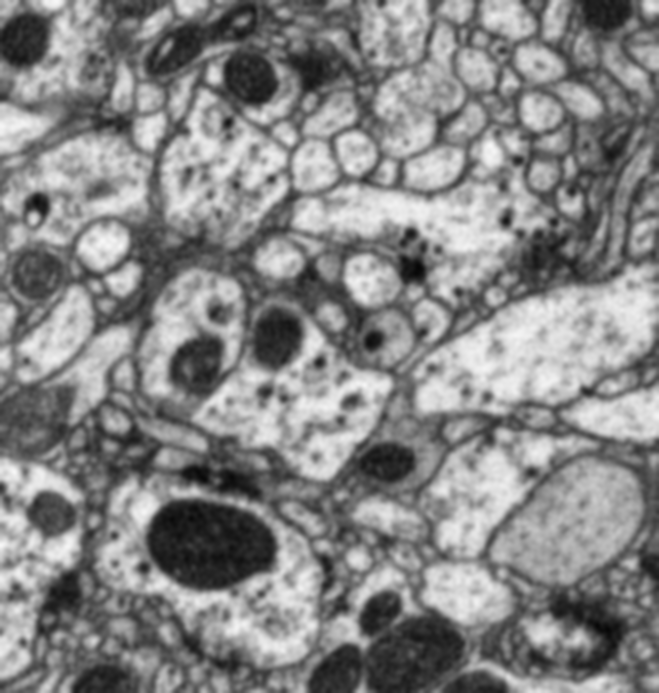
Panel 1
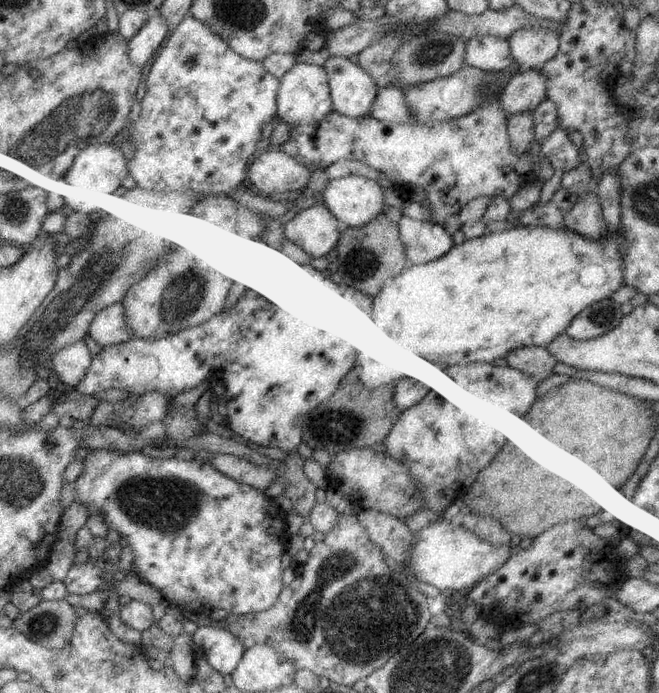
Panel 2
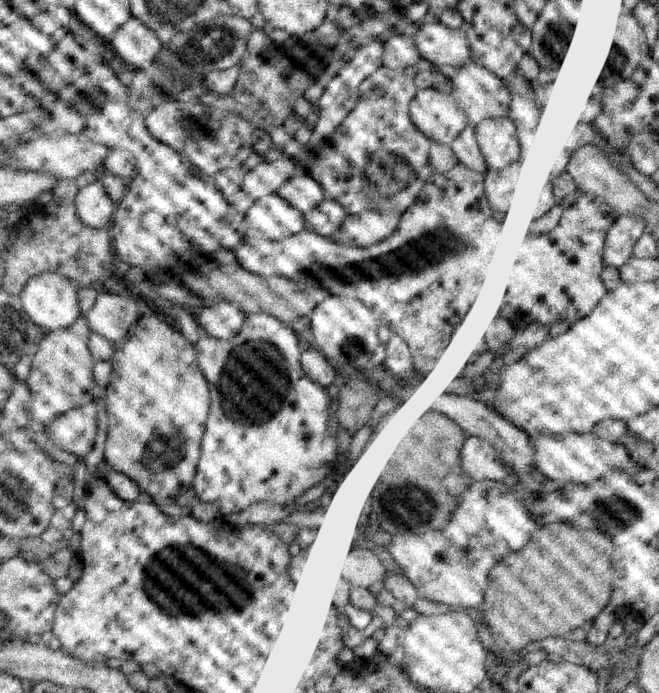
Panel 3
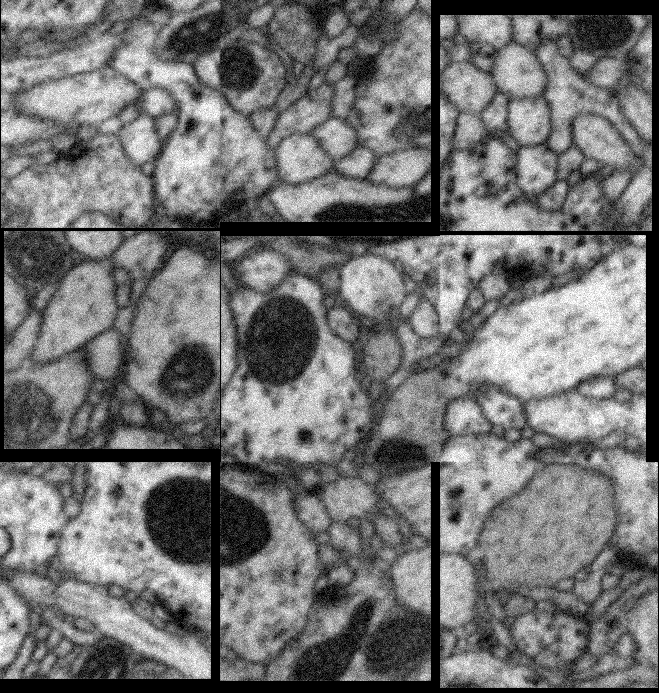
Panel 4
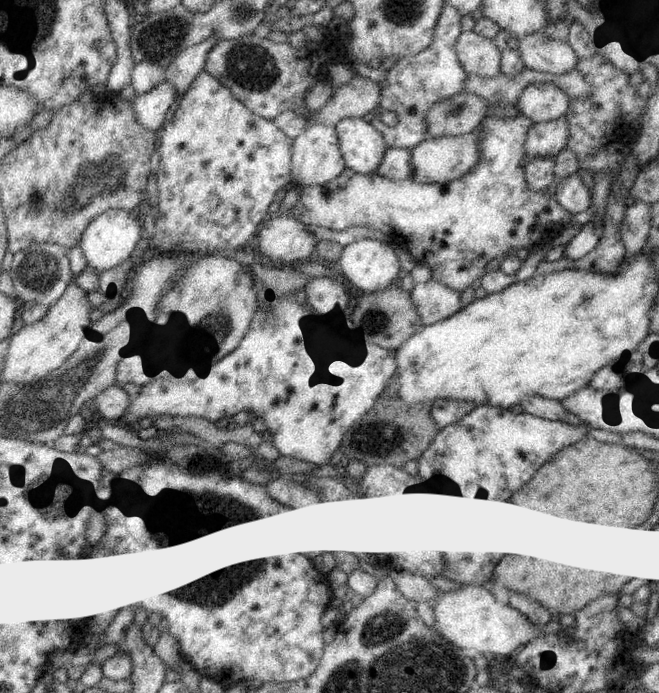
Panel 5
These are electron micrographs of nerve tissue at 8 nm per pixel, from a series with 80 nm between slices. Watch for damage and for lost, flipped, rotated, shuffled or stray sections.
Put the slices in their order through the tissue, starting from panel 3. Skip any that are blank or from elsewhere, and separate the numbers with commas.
3, 4, 1, 5, 2

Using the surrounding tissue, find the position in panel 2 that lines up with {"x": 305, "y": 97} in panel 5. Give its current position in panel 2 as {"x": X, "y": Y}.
{"x": 290, "y": 37}

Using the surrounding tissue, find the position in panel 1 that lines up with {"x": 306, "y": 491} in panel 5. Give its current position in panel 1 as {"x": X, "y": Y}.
{"x": 307, "y": 515}

